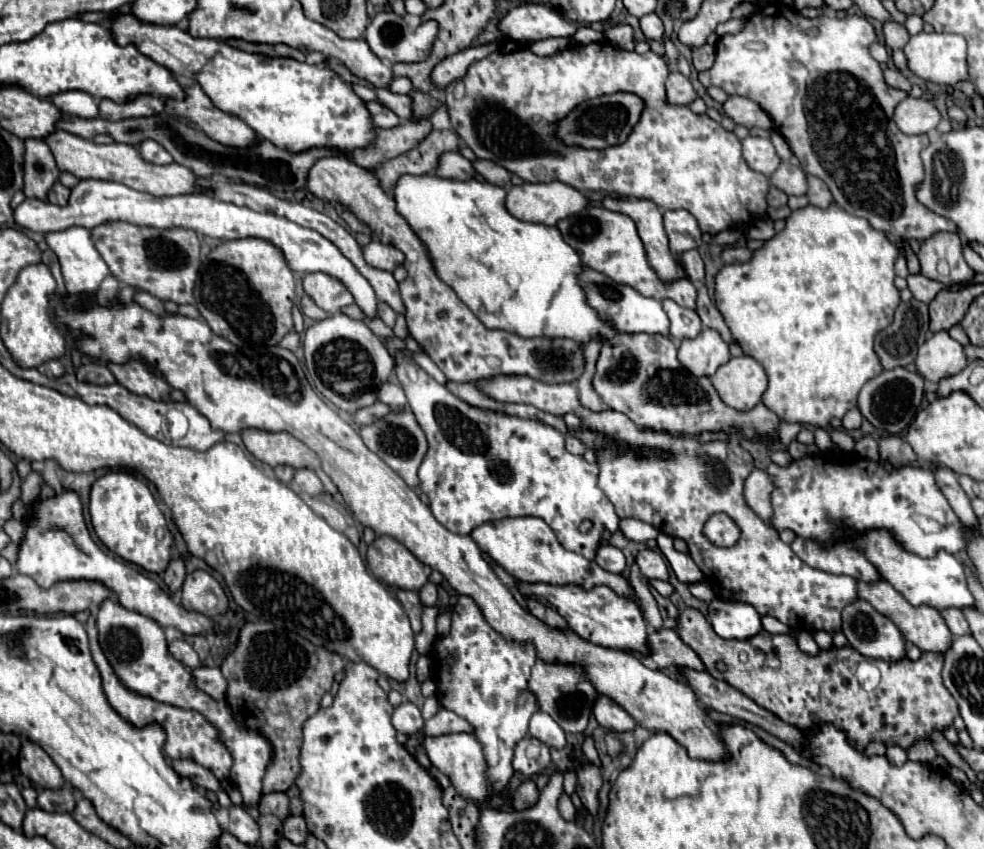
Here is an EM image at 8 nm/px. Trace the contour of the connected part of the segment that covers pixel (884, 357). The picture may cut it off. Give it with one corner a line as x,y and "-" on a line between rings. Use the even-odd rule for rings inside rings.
911,299
899,303
893,323
875,337
875,353
883,369
907,367
915,361
917,349
929,337
929,313
927,305

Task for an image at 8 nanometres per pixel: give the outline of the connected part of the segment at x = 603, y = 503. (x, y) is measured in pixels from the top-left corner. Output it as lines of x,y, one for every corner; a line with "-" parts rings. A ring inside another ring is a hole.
391,339
385,343
389,353
395,357
397,379
407,395
407,407
415,413
417,423
427,435
429,451
419,467
421,491
429,497
429,507
435,519
445,525
453,533
471,533
481,523
505,517
539,517
543,519
557,535
559,543
593,561
601,543
603,531
619,529
619,517
611,505
611,501
597,487
597,463
587,463
583,457
571,455
565,449
565,435
555,427
545,425
535,419
521,419
517,415
507,415
501,411
487,411
473,407
453,395
445,385
437,383
423,369
419,369
413,361
403,359
401,349
405,343
401,339
-
583,519
593,521
593,529
587,533
579,531

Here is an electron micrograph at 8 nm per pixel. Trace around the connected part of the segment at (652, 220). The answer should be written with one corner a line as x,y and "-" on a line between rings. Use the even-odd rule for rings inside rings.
605,197
603,207
623,213
633,219
633,223
637,225
639,237
645,245
647,257
663,281
685,277
685,273
681,271
677,263
677,257
669,251
669,239
665,237
663,217
661,217
659,207
653,201
647,201
647,199
621,199
619,201
619,199

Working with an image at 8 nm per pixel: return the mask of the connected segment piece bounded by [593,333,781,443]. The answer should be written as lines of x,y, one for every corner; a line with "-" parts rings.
617,333
603,343
593,377
595,391
607,407
625,413
635,425
665,429
675,433
699,435
703,431
745,435
761,443
779,441
781,419
763,403
749,411
727,407
709,377
695,377
677,359
677,347
667,335
647,333

